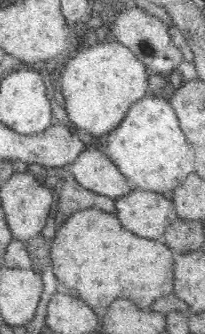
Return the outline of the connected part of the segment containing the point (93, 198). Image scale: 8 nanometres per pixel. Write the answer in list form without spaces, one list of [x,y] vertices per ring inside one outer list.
[[[67,170],[63,172],[63,178],[56,186],[51,186],[55,194],[55,205],[53,215],[56,229],[61,228],[75,212],[105,207],[110,213],[115,214],[116,199],[94,193],[93,191],[80,186],[72,174]]]

